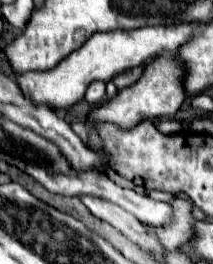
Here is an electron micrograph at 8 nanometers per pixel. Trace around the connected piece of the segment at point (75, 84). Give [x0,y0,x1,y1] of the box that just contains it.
[16,24,196,108]

